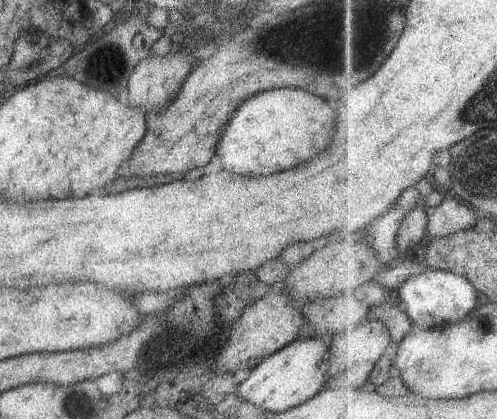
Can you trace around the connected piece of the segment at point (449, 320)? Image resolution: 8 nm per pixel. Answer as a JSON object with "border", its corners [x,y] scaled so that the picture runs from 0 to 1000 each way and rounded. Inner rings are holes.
{"border":[[[857,637],[839,659],[827,659],[799,695],[807,711],[807,735],[827,759],[835,783],[855,790],[883,785],[899,773],[920,773],[966,730],[964,697],[928,654]]]}

